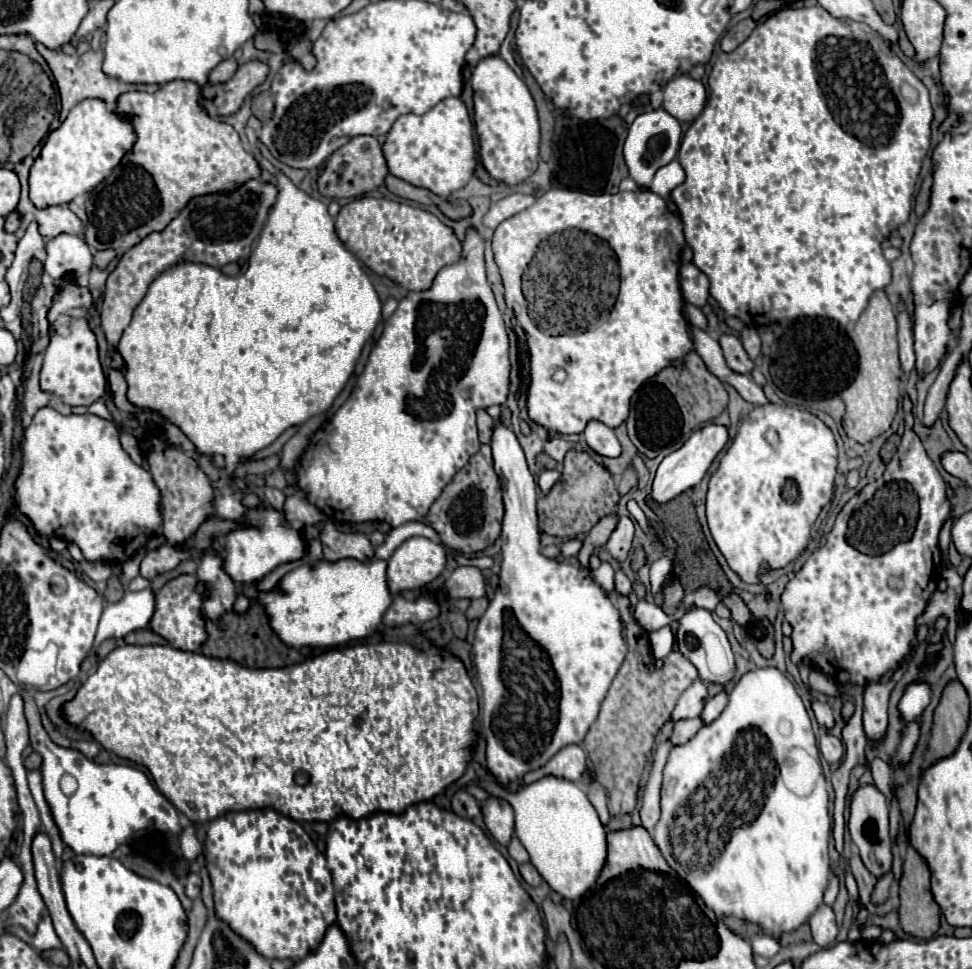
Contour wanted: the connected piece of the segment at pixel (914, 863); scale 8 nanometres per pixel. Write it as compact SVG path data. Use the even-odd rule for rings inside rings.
M908 847L908 853L906 853L904 865L902 865L898 915L900 915L902 929L908 935L914 935L918 939L932 939L936 935L936 931L938 931L938 925L940 925L940 909L934 903L932 893L930 893L930 871L928 871L928 865L912 847Z

